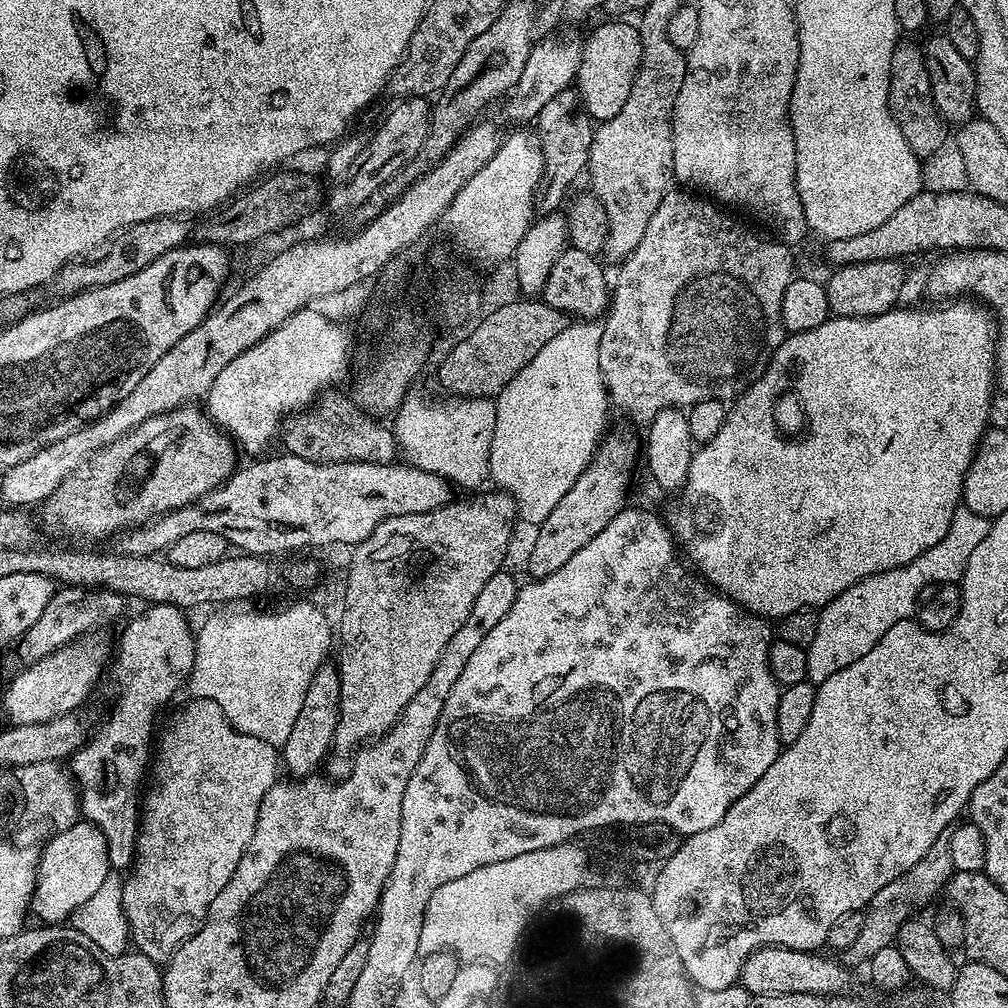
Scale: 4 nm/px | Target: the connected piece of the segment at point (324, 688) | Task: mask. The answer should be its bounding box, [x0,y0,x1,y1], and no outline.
[282,662,340,778]

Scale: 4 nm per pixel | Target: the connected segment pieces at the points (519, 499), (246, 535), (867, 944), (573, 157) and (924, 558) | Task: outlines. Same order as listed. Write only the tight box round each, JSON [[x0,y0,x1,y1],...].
[[488,320,610,526],[118,454,450,557],[842,828,956,965],[534,87,594,216],[806,506,989,685]]

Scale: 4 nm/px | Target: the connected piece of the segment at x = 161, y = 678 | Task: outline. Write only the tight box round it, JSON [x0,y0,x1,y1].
[70,604,196,870]

